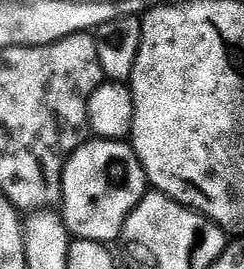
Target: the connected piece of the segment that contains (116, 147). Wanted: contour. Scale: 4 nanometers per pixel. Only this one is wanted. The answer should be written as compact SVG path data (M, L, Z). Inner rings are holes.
M97 137L91 138L89 141L77 147L74 154L66 163L66 168L62 174L62 201L60 204L60 214L62 221L66 225L67 231L70 232L74 239L87 239L88 241L96 241L97 243L105 243L107 245L113 244L113 239L117 240L121 236L126 218L138 208L138 203L144 196L148 194L148 180L146 177L146 170L142 167L142 162L136 157L133 146L129 142L119 141L117 139L99 139Z

